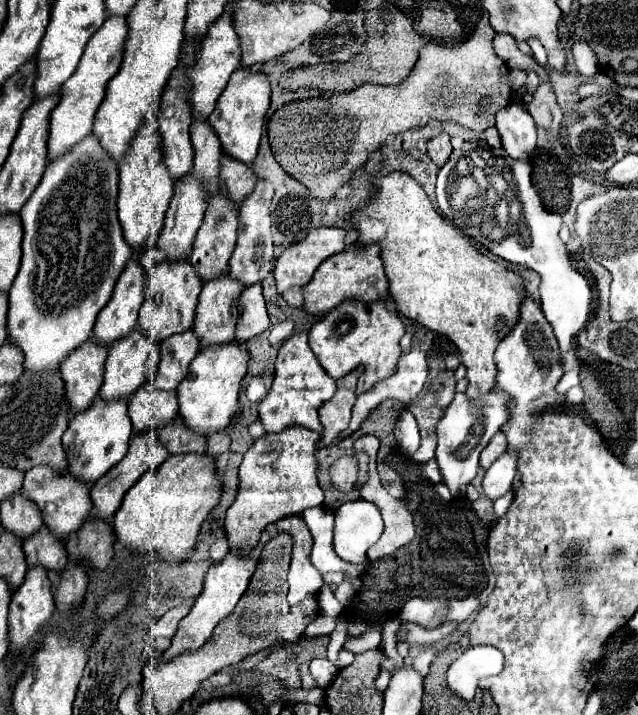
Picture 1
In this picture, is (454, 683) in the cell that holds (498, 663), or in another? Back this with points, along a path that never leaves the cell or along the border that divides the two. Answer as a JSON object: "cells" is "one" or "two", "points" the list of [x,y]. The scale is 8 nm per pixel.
{"cells":"one","points":[[473,663]]}

